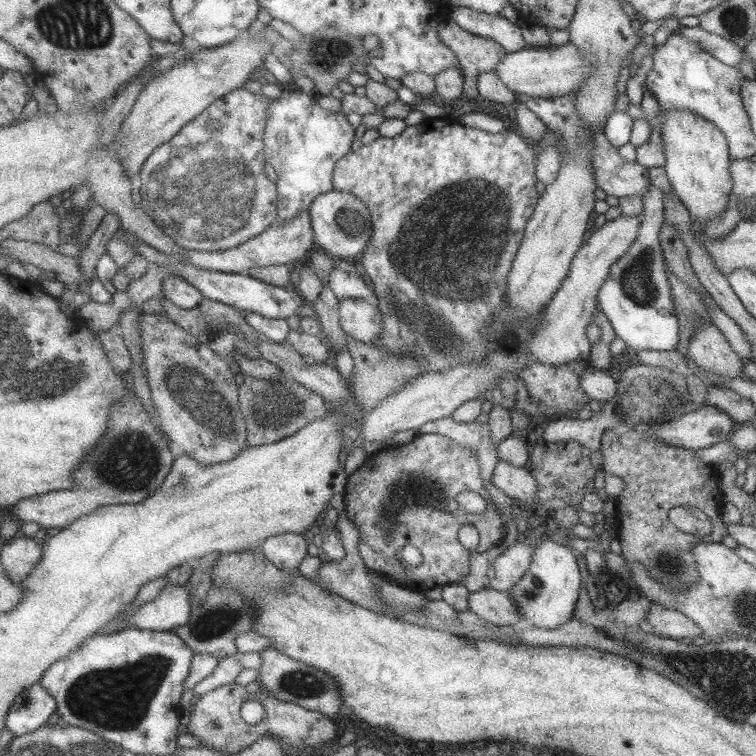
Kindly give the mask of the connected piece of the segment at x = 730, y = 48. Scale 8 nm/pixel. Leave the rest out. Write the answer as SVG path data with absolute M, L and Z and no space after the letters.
M678 25L675 30L671 31L671 34L673 33L683 35L689 41L697 43L701 49L711 53L713 57L720 60L723 64L737 67L739 62L741 62L741 58L743 58L741 47L738 47L723 37L703 30L699 25L693 27Z

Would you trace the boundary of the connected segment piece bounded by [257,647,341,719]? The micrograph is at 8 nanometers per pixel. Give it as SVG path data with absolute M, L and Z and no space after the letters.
M270 647L259 653L261 657L261 667L257 670L259 684L269 695L281 702L298 704L310 711L317 711L330 719L340 718L339 707L341 706L341 695L337 689L337 683L331 675L325 671L312 668L292 660Z

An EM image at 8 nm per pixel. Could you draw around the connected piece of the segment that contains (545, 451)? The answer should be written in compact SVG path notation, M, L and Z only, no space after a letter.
M575 441L541 442L531 450L531 458L525 462L525 470L534 475L537 482L537 503L550 512L565 507L580 507L583 494L593 492L593 474L589 458L581 454L581 445Z

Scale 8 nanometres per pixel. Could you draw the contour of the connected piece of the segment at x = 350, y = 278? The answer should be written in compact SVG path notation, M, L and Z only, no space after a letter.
M335 267L335 269L329 270L326 280L327 286L335 293L337 300L361 299L377 306L376 296L373 291L356 272L345 272L339 267Z

